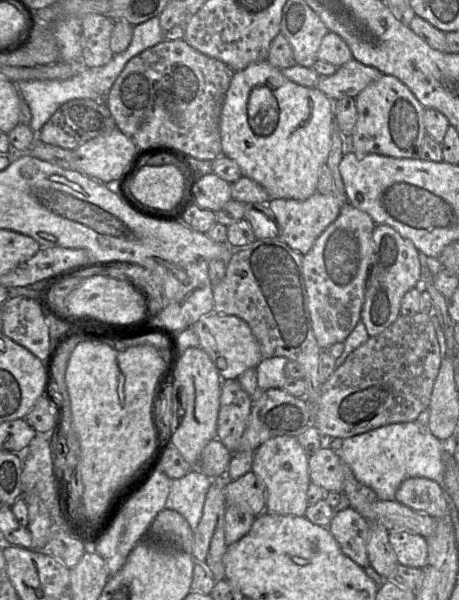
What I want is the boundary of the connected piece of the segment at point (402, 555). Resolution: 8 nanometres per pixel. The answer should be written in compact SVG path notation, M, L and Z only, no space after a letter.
M389 531L391 544L399 564L423 568L428 559L427 538L408 531Z

